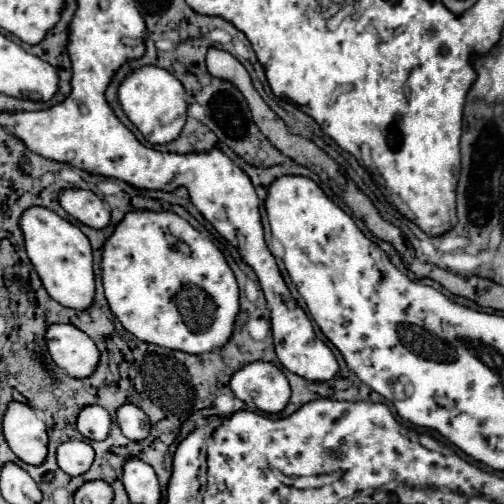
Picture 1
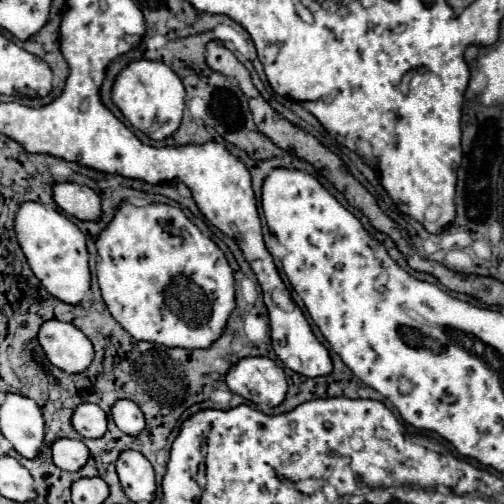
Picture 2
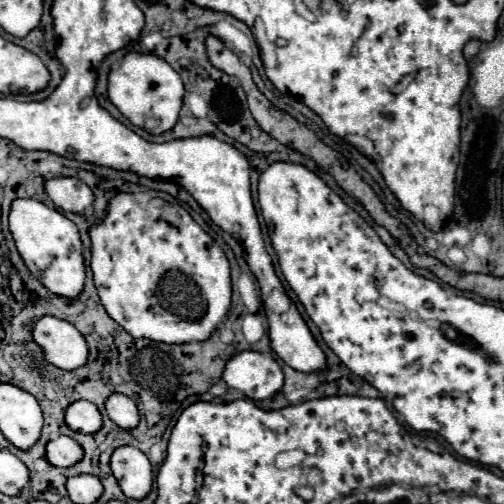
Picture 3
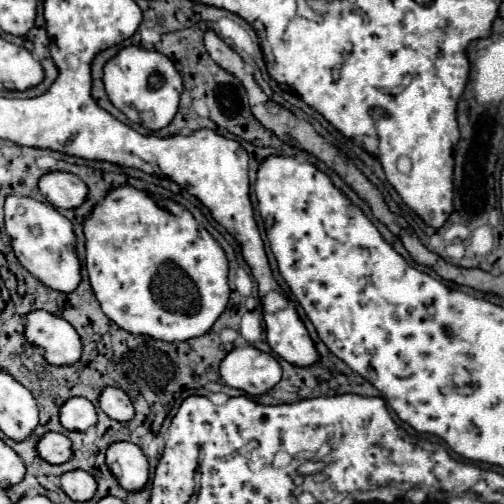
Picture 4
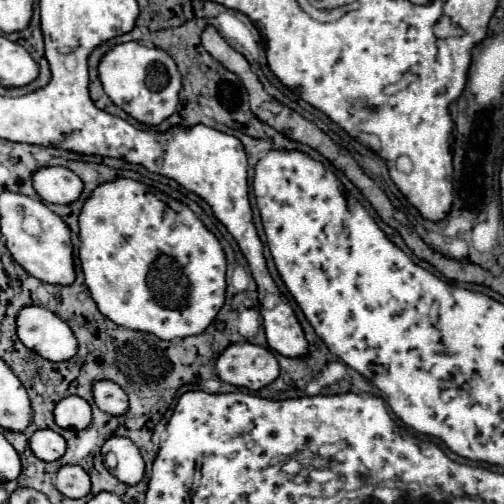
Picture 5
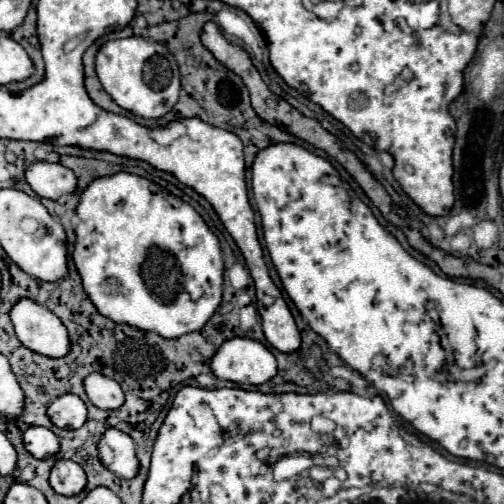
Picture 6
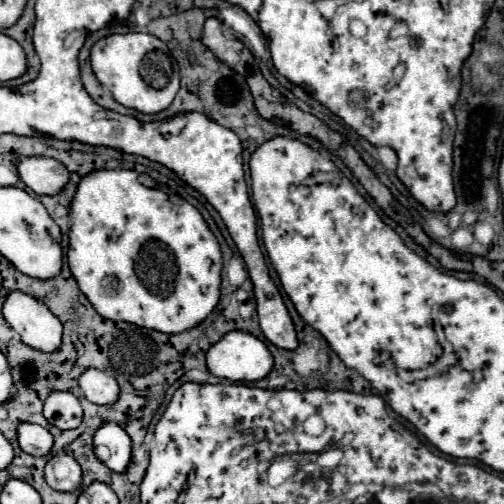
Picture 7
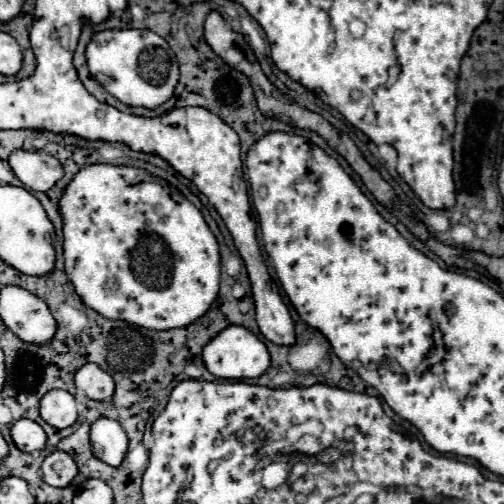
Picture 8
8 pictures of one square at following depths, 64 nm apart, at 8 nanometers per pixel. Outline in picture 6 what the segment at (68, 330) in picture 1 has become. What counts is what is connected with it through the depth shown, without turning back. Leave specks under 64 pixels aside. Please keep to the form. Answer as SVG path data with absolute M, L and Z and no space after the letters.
M24 298L10 310L18 340L48 358L62 358L70 352L66 326L48 308Z

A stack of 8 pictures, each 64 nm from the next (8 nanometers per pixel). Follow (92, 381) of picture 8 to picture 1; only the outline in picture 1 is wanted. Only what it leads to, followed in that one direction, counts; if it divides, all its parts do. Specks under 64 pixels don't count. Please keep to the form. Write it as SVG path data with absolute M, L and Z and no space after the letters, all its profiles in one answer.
M124 404L124 408L120 408L118 424L122 428L122 434L134 442L142 442L150 434L148 416L140 408L136 408L134 404Z

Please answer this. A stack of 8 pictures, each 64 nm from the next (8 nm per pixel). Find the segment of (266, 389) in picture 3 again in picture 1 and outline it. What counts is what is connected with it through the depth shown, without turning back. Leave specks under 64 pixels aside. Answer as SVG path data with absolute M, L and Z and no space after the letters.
M270 362L246 364L232 376L230 388L236 398L266 414L282 412L290 400L286 376Z

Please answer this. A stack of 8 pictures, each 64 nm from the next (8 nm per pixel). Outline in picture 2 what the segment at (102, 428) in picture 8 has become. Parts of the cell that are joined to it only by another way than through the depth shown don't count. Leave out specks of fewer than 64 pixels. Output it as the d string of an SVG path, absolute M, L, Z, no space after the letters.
M122 452L116 464L116 472L126 496L132 502L152 502L156 498L156 476L152 464L140 456L140 452Z

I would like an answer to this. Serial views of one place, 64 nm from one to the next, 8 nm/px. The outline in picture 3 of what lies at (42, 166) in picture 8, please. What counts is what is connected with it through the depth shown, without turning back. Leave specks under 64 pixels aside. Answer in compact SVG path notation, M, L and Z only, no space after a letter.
M52 178L46 182L46 192L62 212L84 214L94 204L94 192L80 178Z

